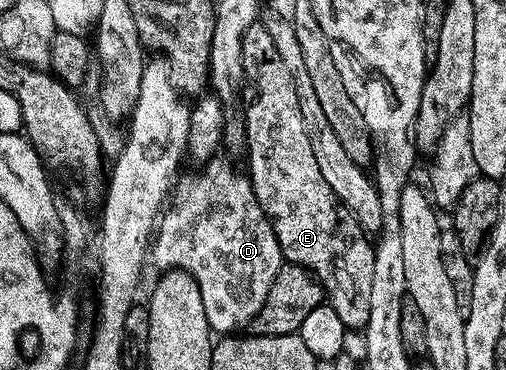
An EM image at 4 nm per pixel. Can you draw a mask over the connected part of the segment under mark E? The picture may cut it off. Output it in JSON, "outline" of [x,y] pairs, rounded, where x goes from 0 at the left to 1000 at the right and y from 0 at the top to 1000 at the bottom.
{"outline":[[[520,59],[498,65],[494,81],[478,92],[478,178],[484,208],[492,219],[498,214],[506,235],[506,262],[490,292],[486,322],[486,465],[496,484],[506,541],[538,605],[563,705],[601,724],[630,759],[640,776],[646,819],[676,862],[682,889],[715,892],[731,859],[731,762],[739,762],[743,695],[739,659],[711,603],[696,586],[694,568],[668,538],[660,514],[652,514],[644,481],[636,481],[636,468],[628,462],[628,438],[621,438],[621,405],[613,405],[613,373],[605,373],[605,341],[597,332],[597,286],[589,276],[581,211],[573,211],[573,189],[565,189],[565,168],[557,168],[557,146],[549,146],[549,132],[534,105],[534,81],[526,81]]]}

